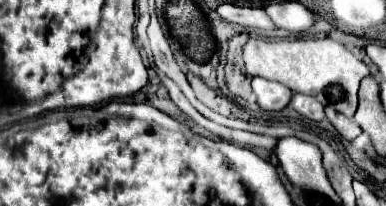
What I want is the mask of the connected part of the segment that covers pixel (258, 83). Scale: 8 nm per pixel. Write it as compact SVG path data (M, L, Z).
M253 77L253 93L257 95L259 107L265 111L281 111L293 97L291 89L263 77Z

